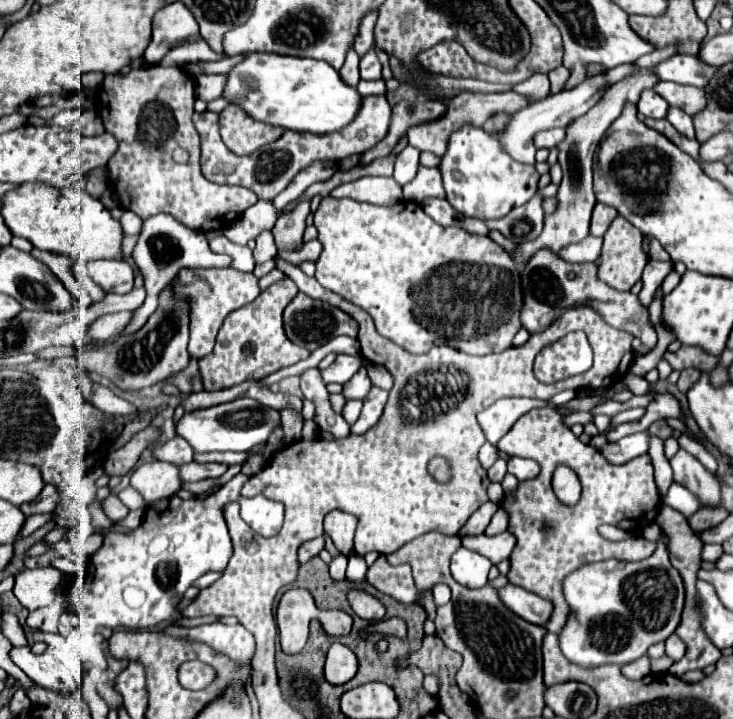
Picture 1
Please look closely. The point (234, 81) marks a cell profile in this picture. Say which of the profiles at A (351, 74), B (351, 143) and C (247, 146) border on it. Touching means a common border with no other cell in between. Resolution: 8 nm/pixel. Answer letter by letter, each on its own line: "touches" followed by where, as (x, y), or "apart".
A: touches (344, 81)
B: touches (330, 132)
C: touches (255, 119)

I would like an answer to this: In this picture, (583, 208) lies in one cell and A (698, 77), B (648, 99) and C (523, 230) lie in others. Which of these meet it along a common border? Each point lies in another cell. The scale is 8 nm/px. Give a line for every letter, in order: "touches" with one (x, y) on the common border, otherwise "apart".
A: touches (660, 63)
B: touches (640, 92)
C: touches (543, 226)

